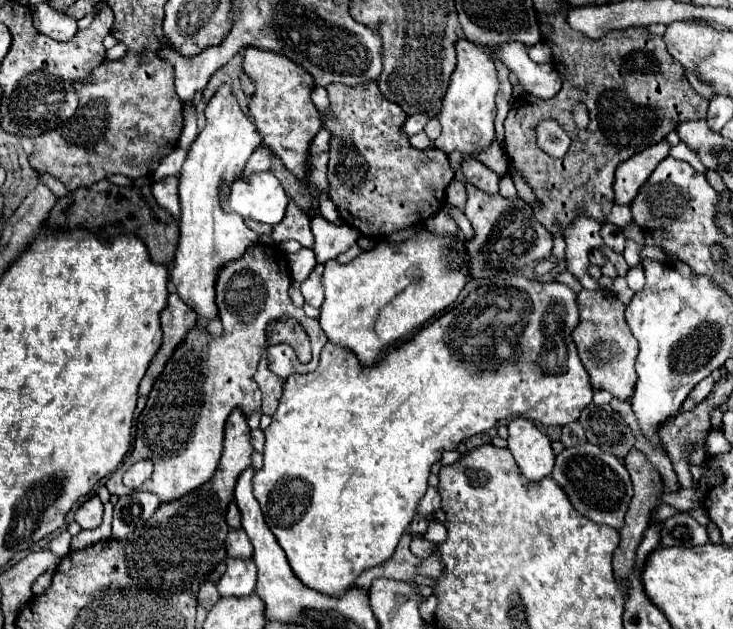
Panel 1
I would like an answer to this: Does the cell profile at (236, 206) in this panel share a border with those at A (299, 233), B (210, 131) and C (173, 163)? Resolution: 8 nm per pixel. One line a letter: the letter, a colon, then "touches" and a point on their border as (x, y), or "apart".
A: touches (283, 215)
B: touches (228, 212)
C: apart

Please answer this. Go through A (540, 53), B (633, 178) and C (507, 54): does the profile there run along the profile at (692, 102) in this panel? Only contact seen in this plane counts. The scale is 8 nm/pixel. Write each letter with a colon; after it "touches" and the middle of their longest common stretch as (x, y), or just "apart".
A: touches (549, 48)
B: touches (625, 160)
C: touches (552, 96)

